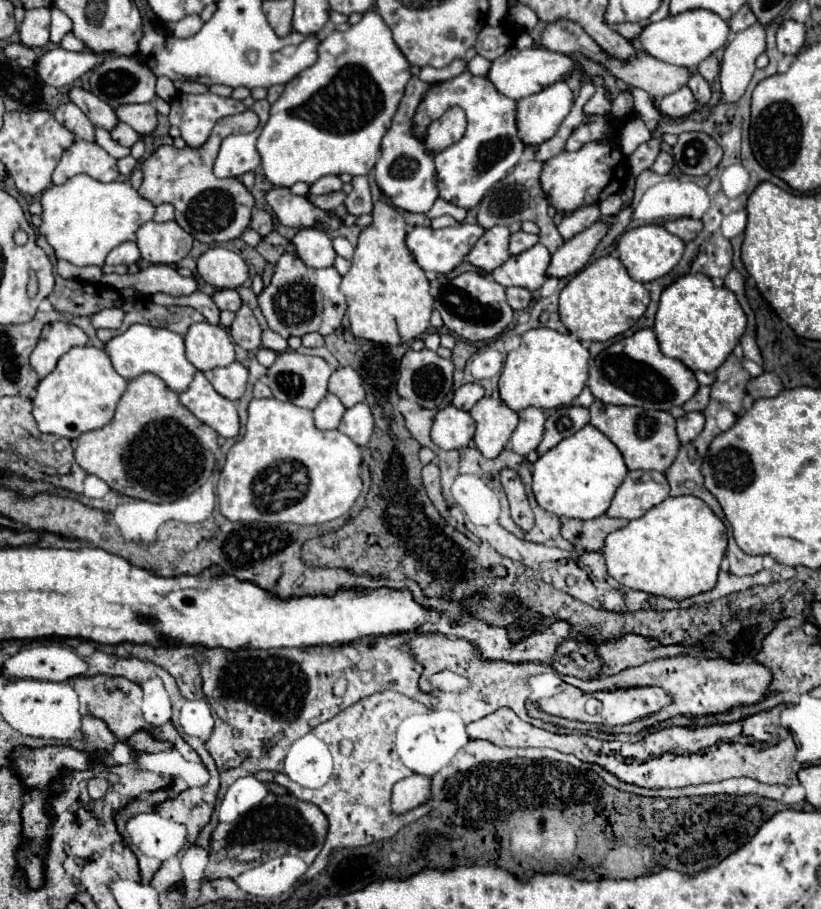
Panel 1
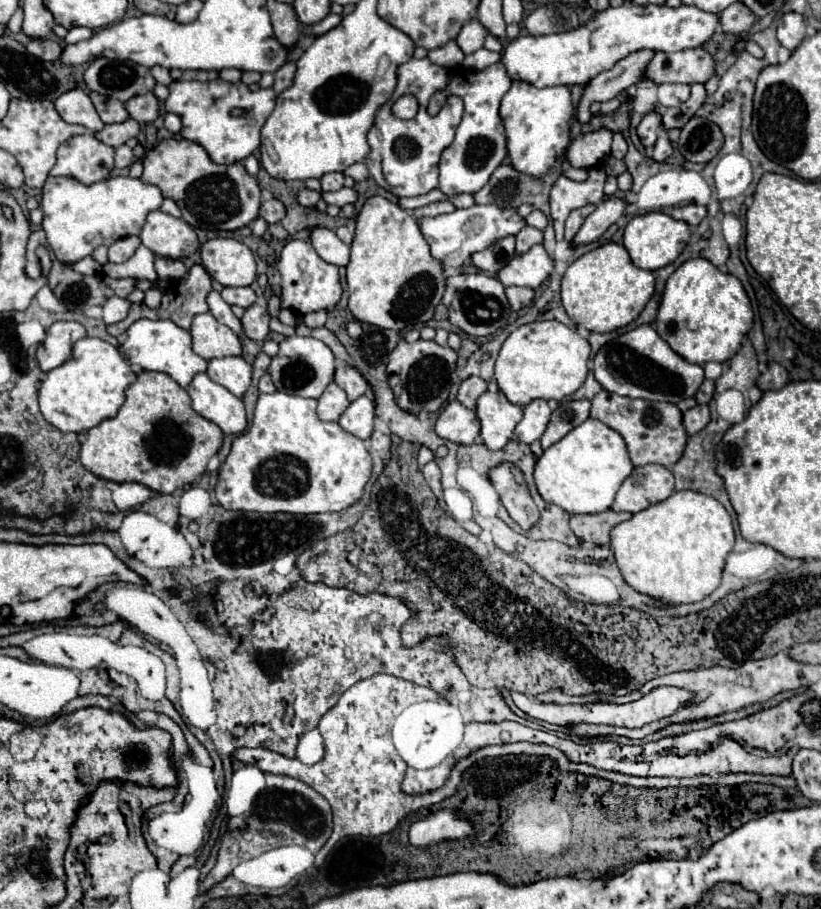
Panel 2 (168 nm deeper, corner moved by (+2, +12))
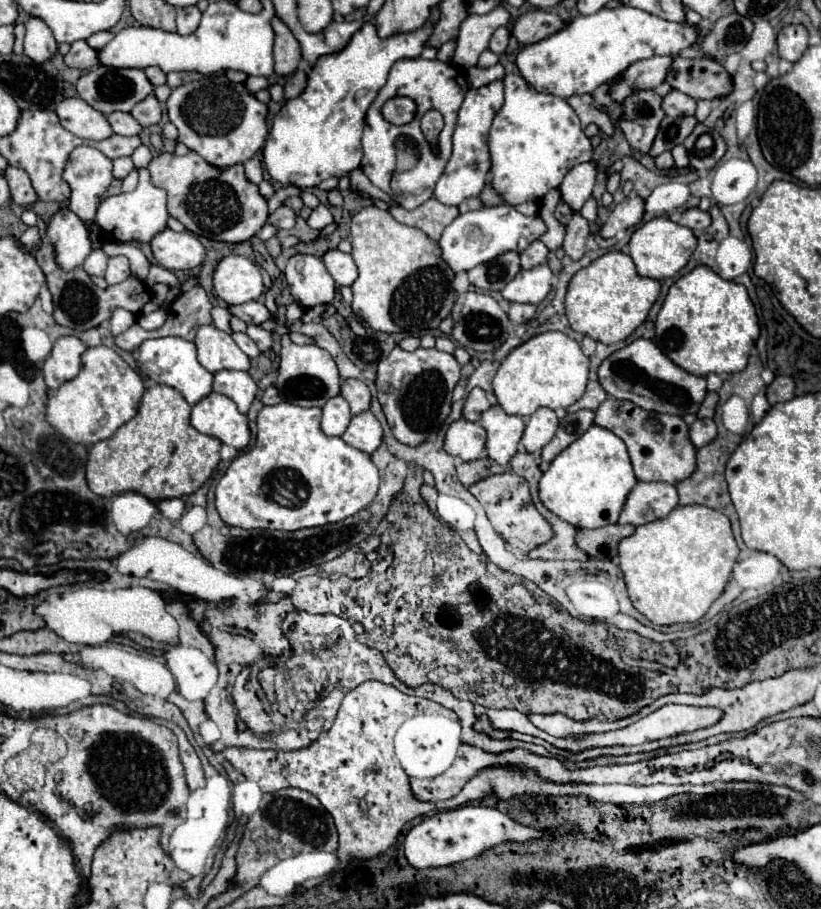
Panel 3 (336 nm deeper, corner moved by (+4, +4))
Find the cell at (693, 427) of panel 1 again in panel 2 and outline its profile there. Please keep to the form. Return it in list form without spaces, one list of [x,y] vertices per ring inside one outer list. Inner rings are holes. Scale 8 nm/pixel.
[[[698,404],[684,412],[684,428],[690,436],[700,432],[708,424],[708,420],[710,420],[710,410],[706,404]]]

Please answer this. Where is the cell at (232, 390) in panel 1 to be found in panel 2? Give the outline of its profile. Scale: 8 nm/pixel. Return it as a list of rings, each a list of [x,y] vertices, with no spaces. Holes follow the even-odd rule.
[[[242,356],[214,358],[208,362],[206,374],[220,386],[228,388],[234,396],[242,398],[252,380],[252,366]]]

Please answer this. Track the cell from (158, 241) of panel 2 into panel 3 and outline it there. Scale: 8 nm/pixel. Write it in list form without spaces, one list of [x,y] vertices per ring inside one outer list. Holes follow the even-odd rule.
[[[164,230],[152,242],[154,258],[160,266],[176,272],[176,270],[194,270],[206,258],[206,248],[200,244],[196,236],[190,232],[174,232]]]

